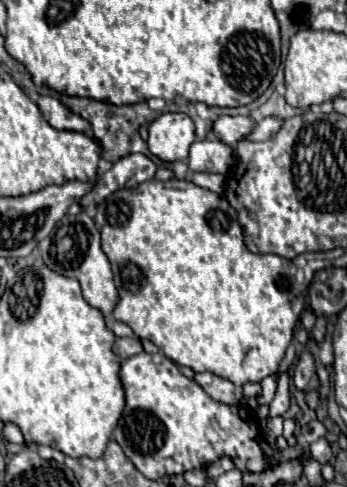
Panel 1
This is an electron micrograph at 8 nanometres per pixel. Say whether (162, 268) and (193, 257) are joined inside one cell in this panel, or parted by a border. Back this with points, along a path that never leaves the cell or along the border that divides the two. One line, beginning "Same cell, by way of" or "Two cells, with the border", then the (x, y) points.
Same cell, by way of (176, 260)

